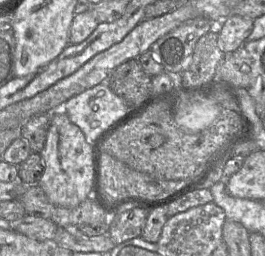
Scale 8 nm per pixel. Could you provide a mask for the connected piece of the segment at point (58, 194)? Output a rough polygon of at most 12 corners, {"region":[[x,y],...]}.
{"region":[[51,114],[38,184],[52,204],[92,196],[91,143]]}

